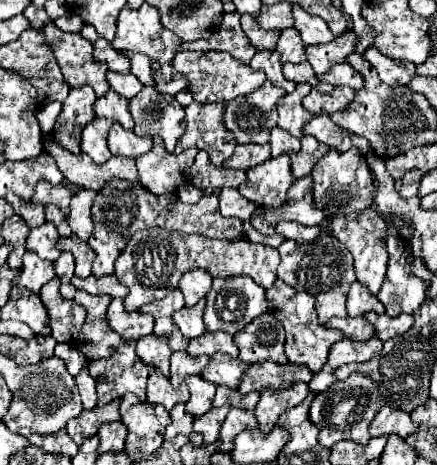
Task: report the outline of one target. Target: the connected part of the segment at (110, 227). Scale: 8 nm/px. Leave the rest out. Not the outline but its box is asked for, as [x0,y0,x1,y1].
[87,178,245,278]

